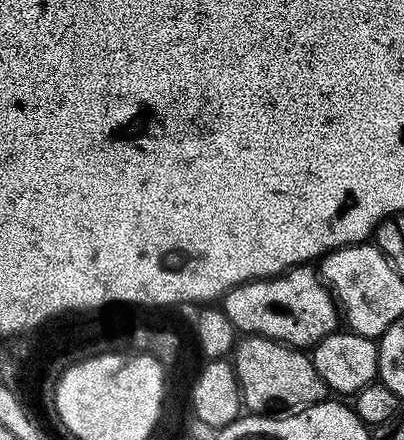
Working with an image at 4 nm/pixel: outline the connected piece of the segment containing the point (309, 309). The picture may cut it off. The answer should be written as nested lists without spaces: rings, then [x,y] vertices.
[[[308,265],[293,267],[291,271],[285,271],[283,275],[271,279],[251,279],[248,283],[232,287],[222,297],[222,310],[237,332],[276,339],[280,343],[289,344],[297,349],[319,343],[326,334],[324,319],[332,319],[335,315],[337,318],[338,315],[338,307],[331,290],[319,274]]]

